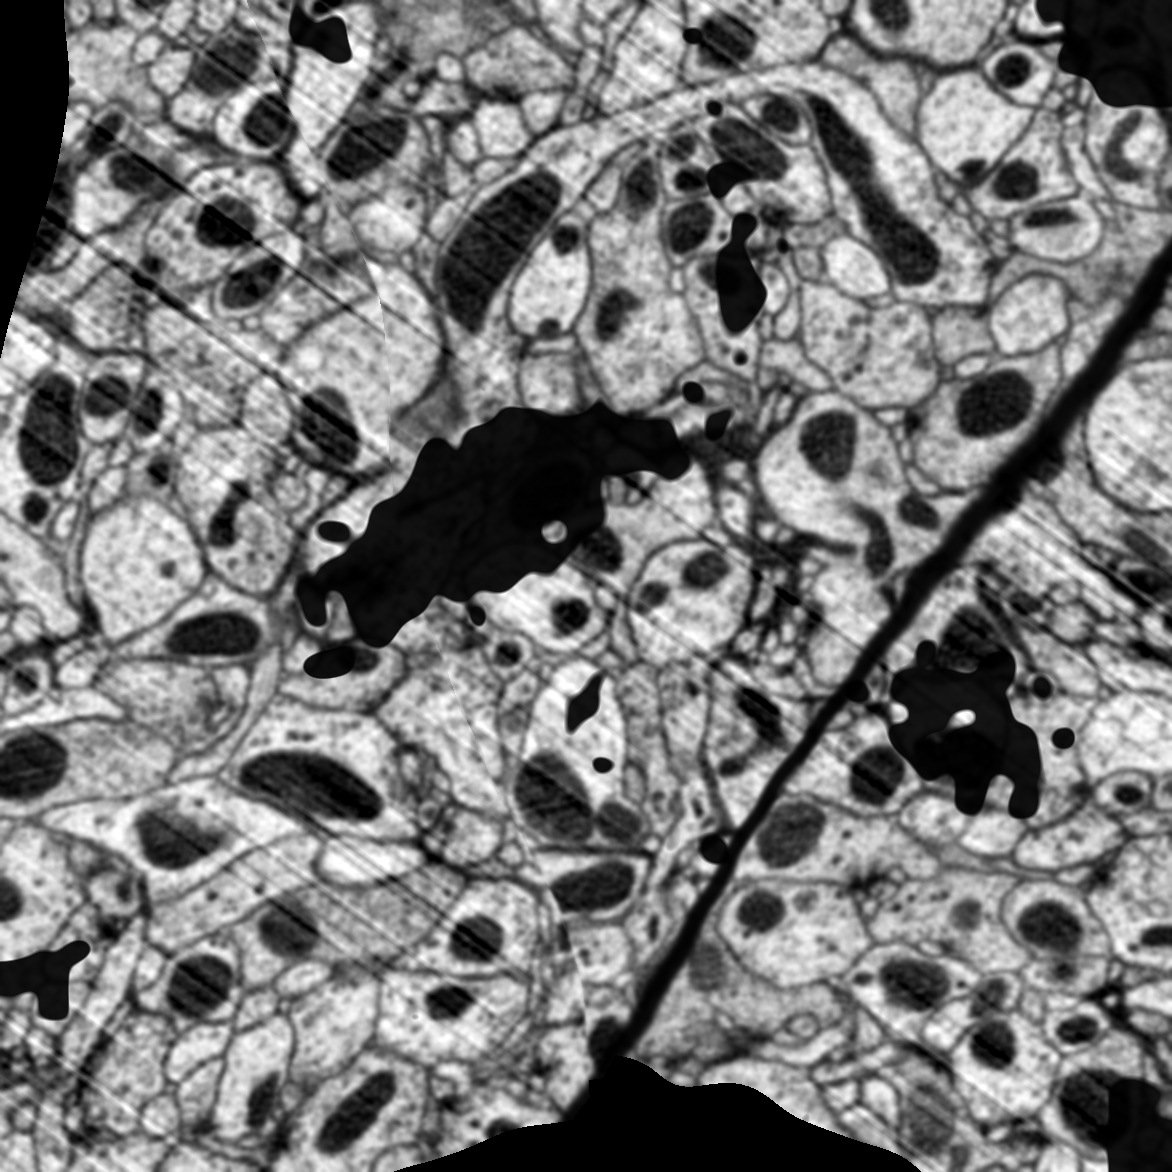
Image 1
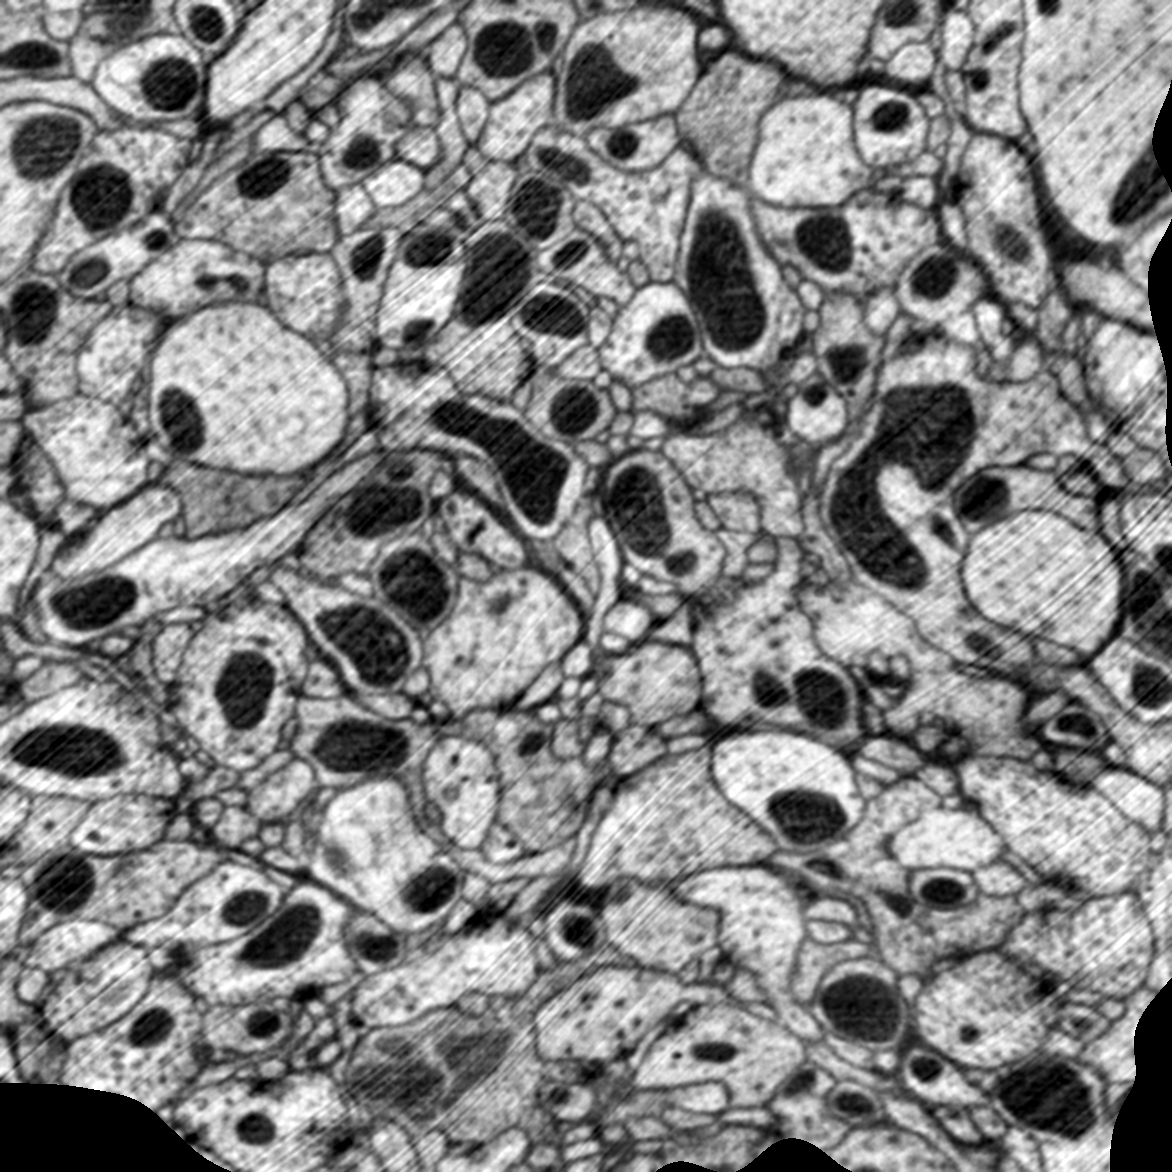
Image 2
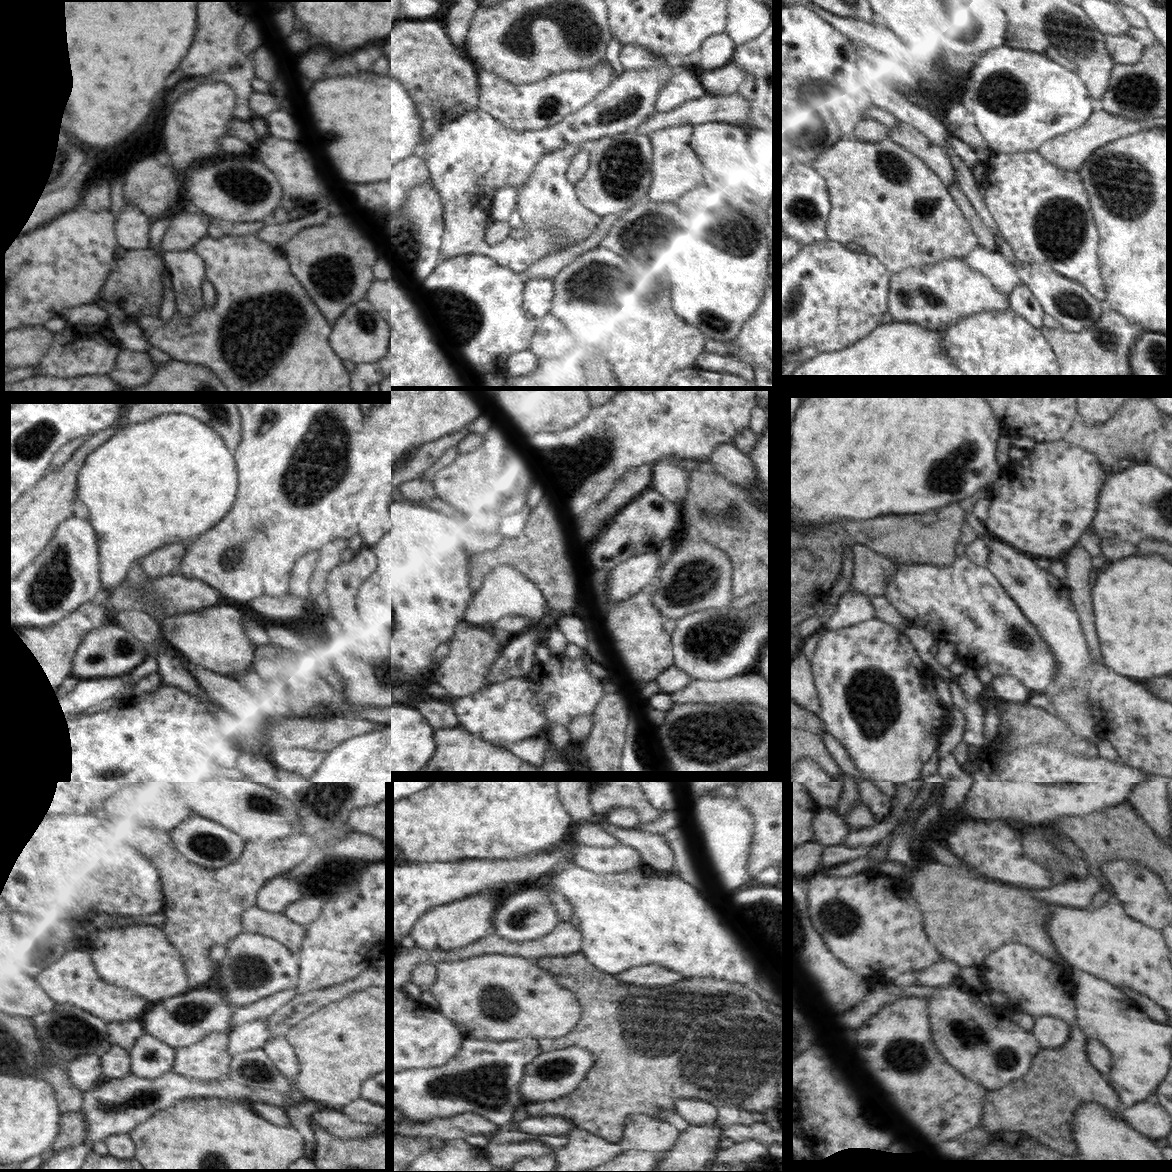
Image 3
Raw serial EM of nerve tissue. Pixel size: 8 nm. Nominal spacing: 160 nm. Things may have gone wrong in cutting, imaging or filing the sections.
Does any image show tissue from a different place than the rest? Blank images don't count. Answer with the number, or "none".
none

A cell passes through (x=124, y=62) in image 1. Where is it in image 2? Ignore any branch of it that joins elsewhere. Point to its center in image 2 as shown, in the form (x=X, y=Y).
(x=7, y=46)

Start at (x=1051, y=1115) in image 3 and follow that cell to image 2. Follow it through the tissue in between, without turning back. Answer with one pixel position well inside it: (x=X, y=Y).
(x=41, y=1053)

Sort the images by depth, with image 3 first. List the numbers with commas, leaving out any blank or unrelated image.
3, 2, 1

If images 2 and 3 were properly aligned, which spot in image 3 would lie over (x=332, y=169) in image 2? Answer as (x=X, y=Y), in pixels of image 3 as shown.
(x=830, y=151)

